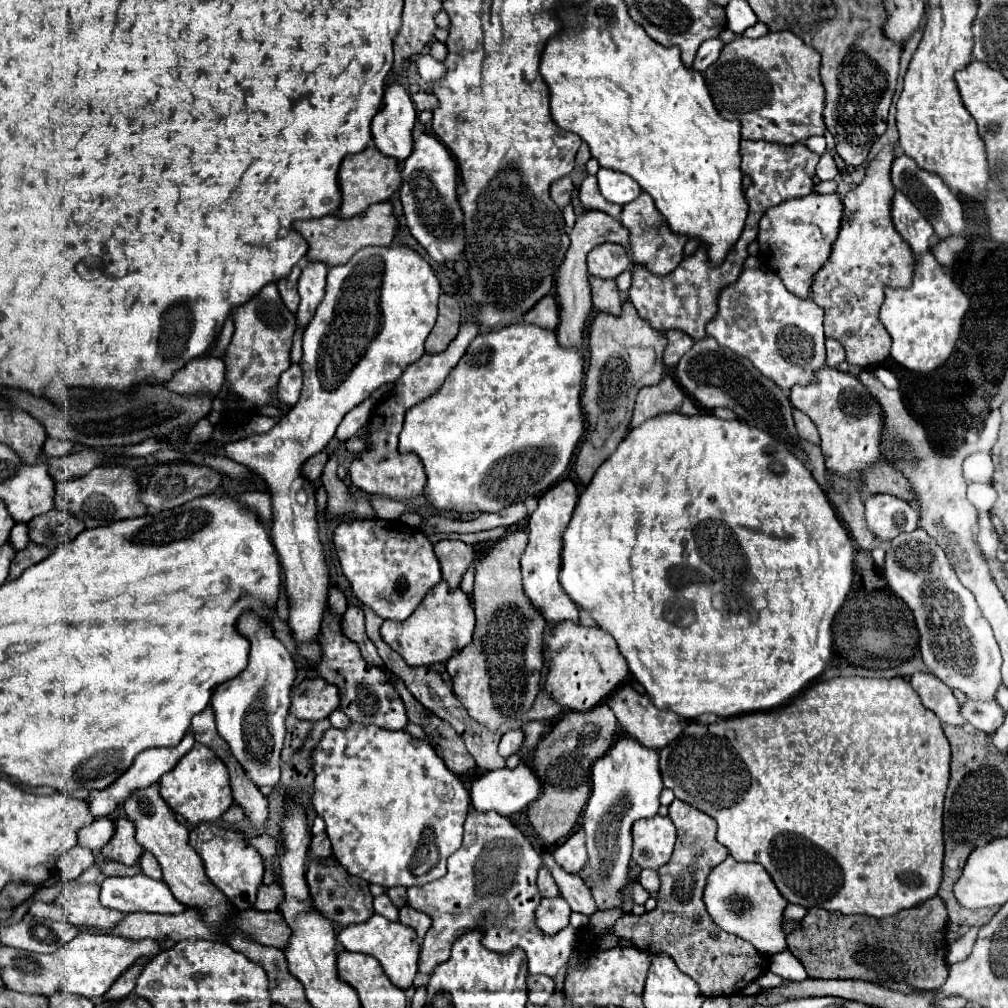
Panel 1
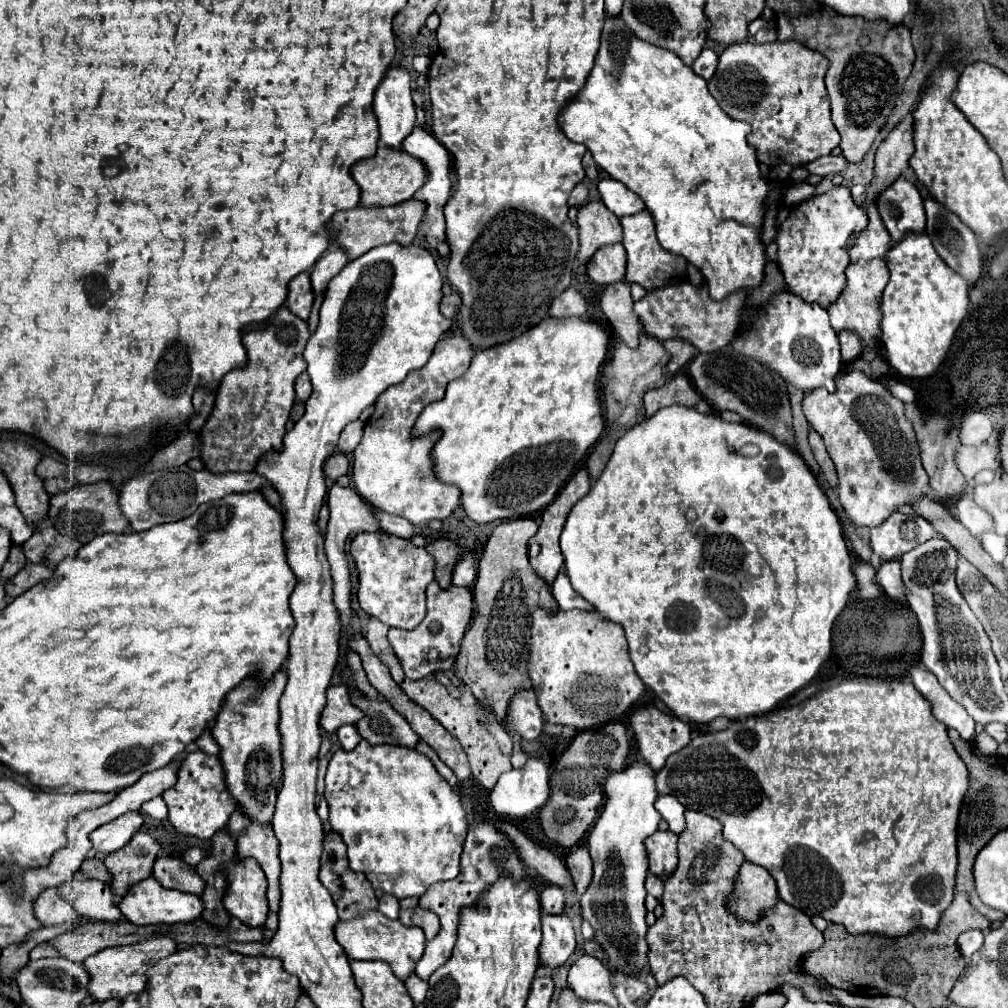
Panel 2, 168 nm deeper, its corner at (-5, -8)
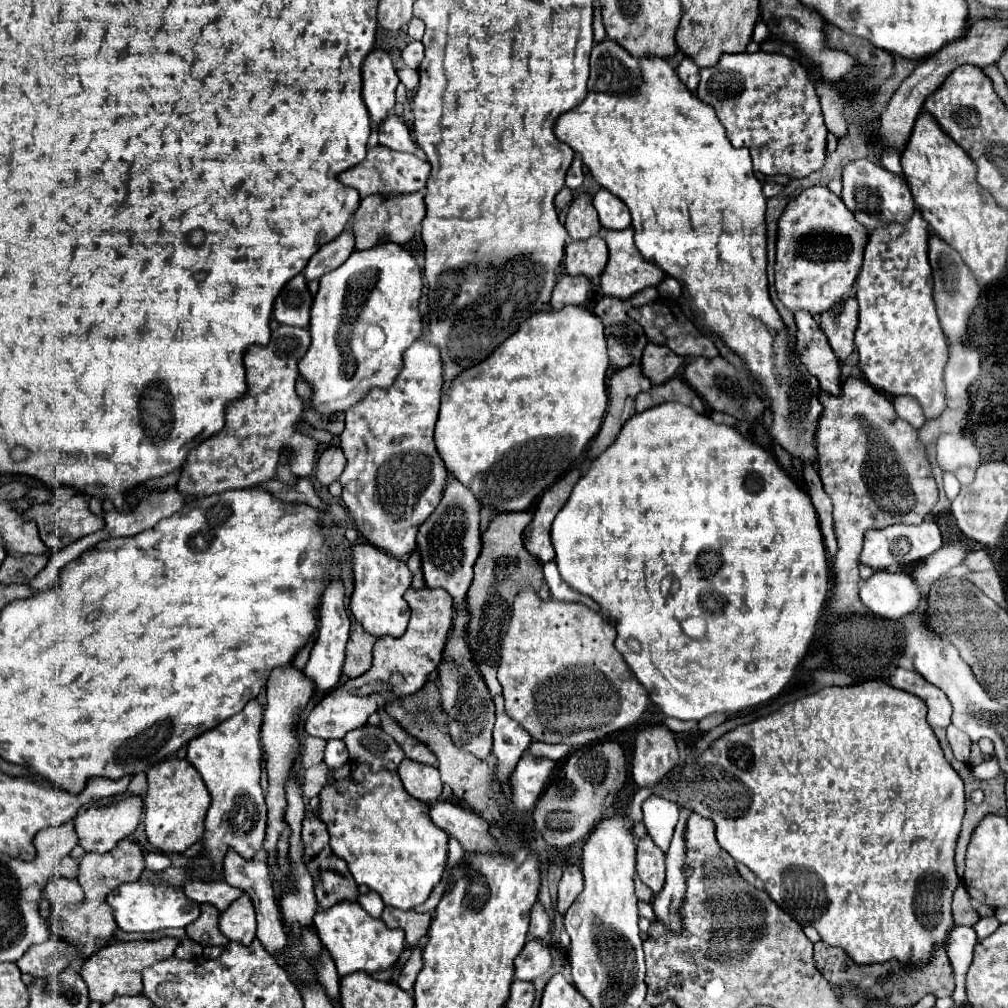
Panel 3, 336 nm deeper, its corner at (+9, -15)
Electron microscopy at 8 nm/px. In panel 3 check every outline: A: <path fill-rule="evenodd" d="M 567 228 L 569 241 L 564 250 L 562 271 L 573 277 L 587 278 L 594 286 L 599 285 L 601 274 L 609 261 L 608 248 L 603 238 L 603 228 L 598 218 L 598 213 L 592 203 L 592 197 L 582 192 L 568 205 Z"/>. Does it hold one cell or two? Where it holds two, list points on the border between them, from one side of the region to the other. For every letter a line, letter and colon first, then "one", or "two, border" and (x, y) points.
A: two, border (602, 235), (585, 238), (569, 240)

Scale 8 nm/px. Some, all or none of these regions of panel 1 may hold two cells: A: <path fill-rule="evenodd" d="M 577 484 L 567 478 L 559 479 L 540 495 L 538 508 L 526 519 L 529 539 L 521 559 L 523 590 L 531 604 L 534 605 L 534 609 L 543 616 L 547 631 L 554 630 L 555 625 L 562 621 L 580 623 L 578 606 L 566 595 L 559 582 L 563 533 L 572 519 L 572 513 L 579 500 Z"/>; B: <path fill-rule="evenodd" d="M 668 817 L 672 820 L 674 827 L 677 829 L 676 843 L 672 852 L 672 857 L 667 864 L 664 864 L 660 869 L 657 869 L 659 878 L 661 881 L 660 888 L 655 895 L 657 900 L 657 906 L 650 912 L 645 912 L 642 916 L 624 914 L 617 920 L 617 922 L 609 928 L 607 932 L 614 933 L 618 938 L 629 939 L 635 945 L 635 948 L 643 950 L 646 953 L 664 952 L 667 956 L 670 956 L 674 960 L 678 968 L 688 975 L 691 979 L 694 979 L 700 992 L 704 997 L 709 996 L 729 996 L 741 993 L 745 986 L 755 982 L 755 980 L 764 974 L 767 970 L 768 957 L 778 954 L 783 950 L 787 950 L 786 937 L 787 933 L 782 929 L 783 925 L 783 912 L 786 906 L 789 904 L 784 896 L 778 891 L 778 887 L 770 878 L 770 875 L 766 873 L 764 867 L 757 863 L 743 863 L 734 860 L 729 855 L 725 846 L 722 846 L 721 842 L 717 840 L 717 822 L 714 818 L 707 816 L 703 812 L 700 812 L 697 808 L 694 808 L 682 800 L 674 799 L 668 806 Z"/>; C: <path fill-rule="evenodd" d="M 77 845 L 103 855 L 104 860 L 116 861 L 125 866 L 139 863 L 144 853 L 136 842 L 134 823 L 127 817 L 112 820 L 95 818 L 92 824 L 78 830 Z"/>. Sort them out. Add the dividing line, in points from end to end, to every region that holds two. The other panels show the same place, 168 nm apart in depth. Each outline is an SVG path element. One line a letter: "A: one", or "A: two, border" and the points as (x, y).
A: one
B: two, border (728, 854), (706, 877), (702, 891), (704, 907), (721, 929), (742, 937), (767, 958)
C: two, border (114, 821), (113, 833), (100, 848), (99, 853)

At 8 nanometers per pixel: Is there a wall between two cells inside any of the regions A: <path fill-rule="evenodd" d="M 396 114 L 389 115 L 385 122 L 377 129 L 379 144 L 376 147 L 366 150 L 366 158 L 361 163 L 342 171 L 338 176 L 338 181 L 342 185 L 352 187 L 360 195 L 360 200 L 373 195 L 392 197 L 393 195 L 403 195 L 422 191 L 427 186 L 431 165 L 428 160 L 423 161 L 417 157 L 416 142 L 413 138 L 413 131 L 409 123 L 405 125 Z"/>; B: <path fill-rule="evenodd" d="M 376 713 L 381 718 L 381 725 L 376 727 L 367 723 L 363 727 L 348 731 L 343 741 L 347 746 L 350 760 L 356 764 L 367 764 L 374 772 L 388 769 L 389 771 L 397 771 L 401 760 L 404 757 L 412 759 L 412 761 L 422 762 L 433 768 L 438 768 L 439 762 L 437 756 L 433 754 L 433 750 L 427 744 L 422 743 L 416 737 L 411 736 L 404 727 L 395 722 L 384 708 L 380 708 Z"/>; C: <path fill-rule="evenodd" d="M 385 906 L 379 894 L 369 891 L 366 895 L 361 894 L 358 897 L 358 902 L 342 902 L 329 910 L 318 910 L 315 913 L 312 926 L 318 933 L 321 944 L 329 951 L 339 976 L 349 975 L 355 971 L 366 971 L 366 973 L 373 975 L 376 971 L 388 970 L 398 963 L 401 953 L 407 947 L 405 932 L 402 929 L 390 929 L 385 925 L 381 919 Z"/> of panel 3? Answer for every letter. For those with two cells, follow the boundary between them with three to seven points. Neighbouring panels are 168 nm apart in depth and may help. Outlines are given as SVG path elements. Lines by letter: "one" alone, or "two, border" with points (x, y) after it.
A: two, border (379, 144), (392, 150), (414, 154)
B: two, border (379, 726), (399, 745), (406, 756)
C: two, border (357, 902), (373, 917), (380, 918)

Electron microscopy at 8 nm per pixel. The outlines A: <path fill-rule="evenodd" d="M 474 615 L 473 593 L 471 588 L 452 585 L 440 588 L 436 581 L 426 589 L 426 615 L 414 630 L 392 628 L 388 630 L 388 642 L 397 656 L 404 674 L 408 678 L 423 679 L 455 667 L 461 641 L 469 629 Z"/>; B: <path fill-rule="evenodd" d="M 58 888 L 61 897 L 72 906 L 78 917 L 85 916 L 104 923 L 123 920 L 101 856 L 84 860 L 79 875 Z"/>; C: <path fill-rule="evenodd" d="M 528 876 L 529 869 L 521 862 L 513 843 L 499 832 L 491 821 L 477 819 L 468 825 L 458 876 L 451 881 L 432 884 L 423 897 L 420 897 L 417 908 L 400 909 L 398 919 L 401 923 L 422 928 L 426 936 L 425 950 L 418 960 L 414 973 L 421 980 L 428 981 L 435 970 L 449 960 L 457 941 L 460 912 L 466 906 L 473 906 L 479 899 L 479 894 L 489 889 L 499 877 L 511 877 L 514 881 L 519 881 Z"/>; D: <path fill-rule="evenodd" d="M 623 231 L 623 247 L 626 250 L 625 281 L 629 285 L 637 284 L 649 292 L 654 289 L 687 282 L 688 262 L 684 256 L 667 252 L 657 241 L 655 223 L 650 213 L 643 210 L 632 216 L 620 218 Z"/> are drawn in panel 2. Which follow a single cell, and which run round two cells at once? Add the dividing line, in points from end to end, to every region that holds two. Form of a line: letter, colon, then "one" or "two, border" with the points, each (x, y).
A: one
B: two, border (78, 875), (101, 879), (109, 883)
C: two, border (418, 906), (429, 909), (439, 920), (438, 931), (426, 941)
D: one

